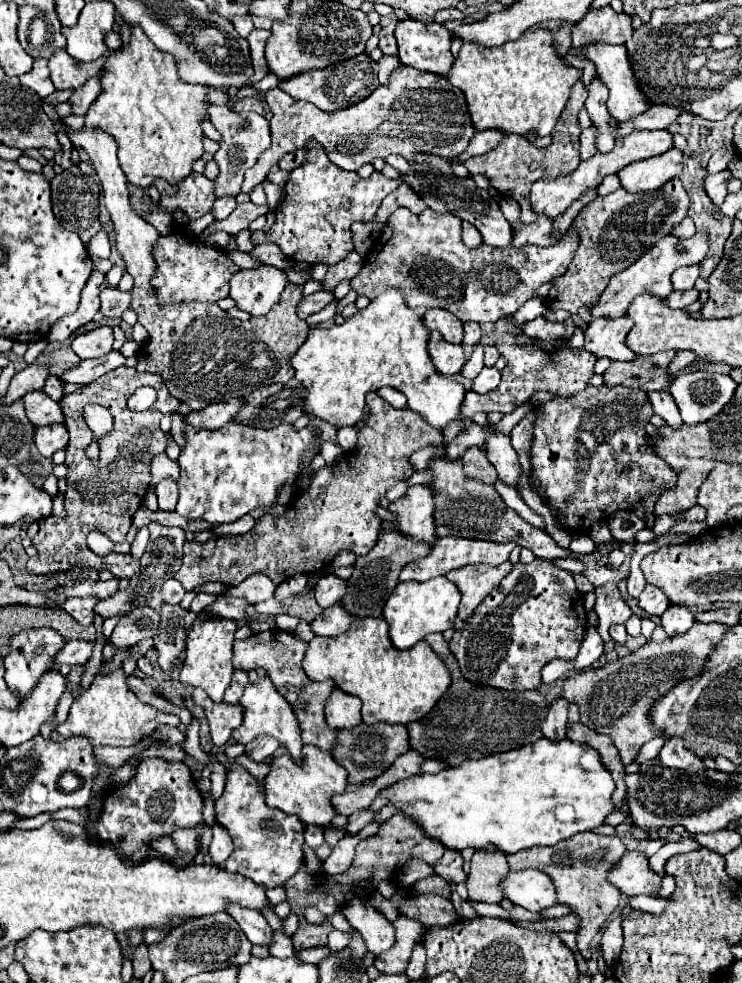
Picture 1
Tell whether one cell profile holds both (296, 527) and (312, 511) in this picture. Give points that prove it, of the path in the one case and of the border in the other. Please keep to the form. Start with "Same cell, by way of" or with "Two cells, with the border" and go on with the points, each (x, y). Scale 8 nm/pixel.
Same cell, by way of (303, 518)

